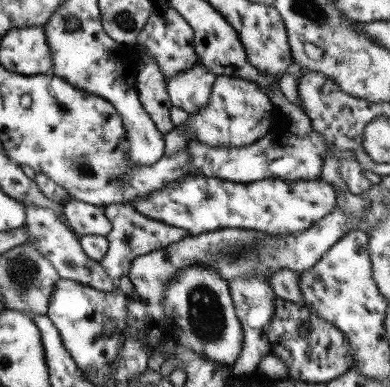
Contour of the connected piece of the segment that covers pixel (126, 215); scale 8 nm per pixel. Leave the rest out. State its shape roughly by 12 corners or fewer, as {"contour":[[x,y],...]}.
{"contour":[[103,207],[111,224],[99,267],[116,283],[135,257],[177,243],[188,231]]}

